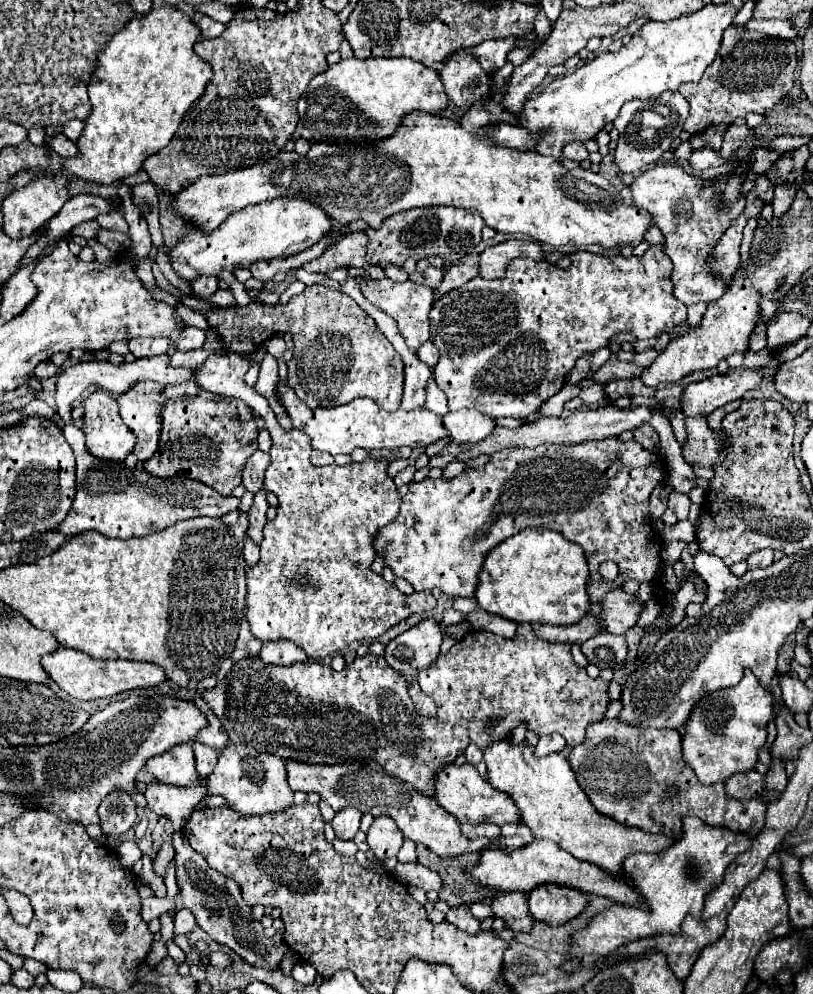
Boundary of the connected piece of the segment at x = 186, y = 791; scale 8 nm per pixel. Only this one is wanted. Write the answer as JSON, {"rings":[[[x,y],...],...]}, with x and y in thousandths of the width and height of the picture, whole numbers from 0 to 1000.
{"rings":[[[197,787],[185,789],[177,797],[182,813],[194,821],[209,821],[212,829],[216,829],[216,835],[221,835],[231,827],[231,821],[239,817],[241,809],[251,803],[251,799],[251,789],[244,789],[239,793],[219,793]]]}

